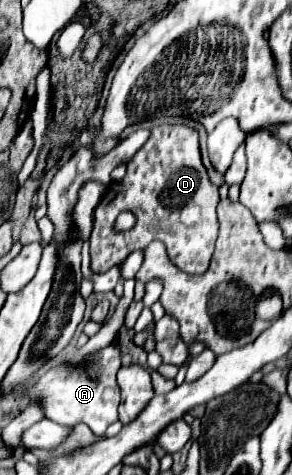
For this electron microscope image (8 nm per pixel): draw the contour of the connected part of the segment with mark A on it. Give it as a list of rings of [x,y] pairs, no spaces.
[[[109,345],[91,357],[89,365],[79,369],[69,369],[65,365],[51,369],[47,375],[43,375],[35,385],[27,387],[27,395],[31,399],[39,399],[45,417],[53,419],[61,425],[77,425],[85,423],[95,435],[103,435],[105,429],[117,421],[117,407],[121,403],[121,389],[117,385],[117,371],[121,367],[121,357],[117,353],[115,345]]]

